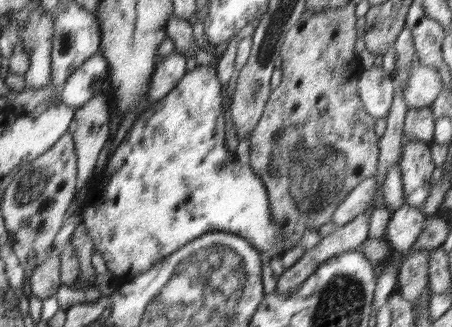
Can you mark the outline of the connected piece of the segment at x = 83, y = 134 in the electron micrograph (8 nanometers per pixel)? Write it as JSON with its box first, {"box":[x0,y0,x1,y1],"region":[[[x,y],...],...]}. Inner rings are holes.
{"box":[68,94,111,184],"region":[[[97,94],[89,102],[75,109],[68,132],[76,146],[76,172],[78,183],[87,184],[95,172],[99,152],[109,139],[111,108],[107,97]]]}

